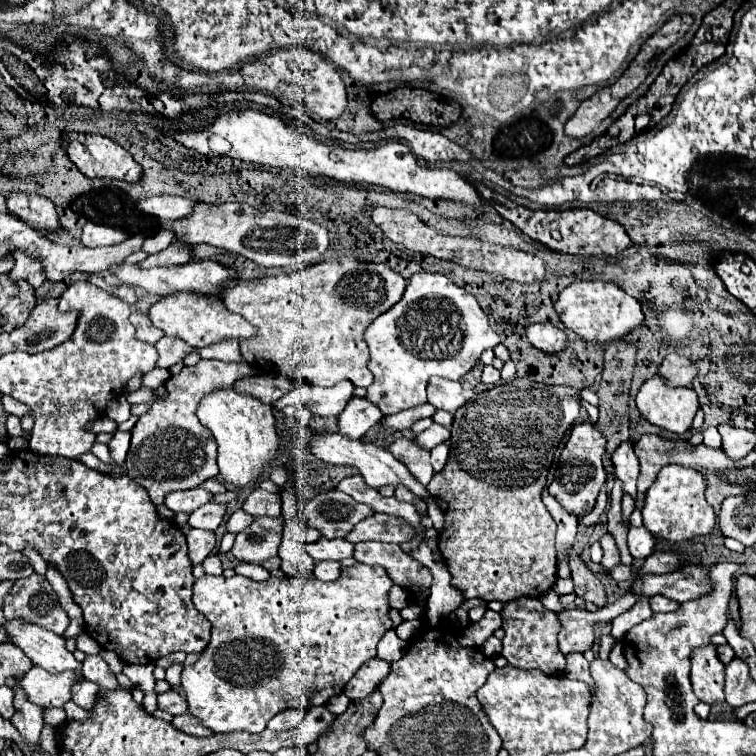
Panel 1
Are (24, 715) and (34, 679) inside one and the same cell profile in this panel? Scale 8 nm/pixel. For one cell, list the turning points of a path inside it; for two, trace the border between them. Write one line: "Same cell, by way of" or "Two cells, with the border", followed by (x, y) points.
Two cells, with the border (20, 683), (22, 689), (27, 693), (27, 696), (29, 697), (29, 702), (37, 704), (37, 706), (41, 706), (41, 708), (44, 709)

